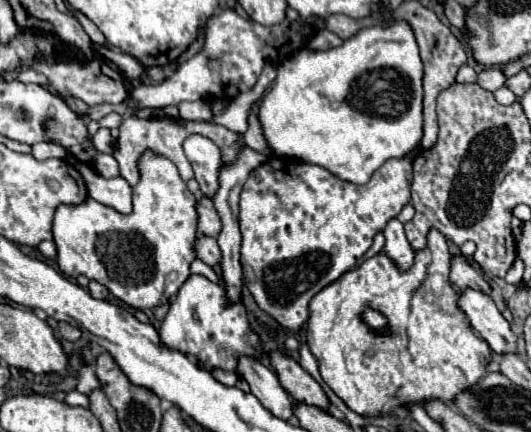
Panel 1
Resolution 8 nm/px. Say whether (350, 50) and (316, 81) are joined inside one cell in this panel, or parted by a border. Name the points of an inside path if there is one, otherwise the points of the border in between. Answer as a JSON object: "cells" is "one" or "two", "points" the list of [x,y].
{"cells":"one","points":[[317,75]]}

